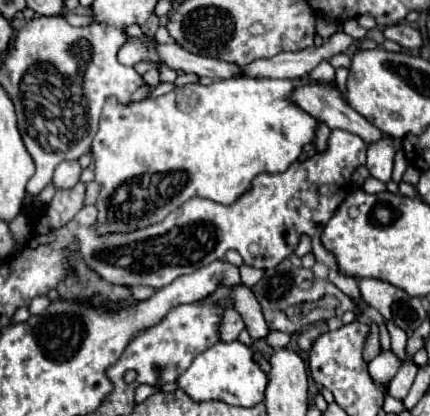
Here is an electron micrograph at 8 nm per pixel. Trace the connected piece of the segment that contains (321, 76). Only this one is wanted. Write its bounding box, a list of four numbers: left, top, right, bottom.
[308,61,334,81]

